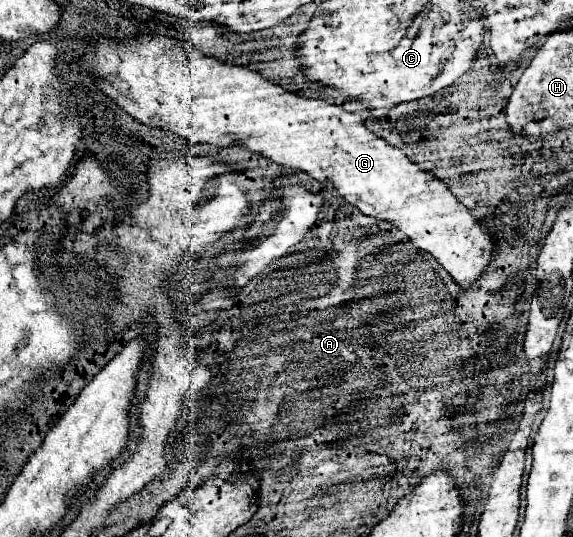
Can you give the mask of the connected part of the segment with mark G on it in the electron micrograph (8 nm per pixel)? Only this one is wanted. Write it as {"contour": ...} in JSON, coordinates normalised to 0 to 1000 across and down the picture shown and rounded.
{"contour":[[[251,67],[227,78],[175,74],[157,97],[147,101],[143,115],[126,119],[126,130],[154,130],[157,138],[171,142],[175,168],[199,182],[213,205],[255,235],[307,246],[332,268],[363,264],[373,272],[401,272],[419,264],[440,287],[461,287],[482,305],[527,317],[538,328],[558,335],[565,346],[579,343],[579,350],[632,399],[691,417],[733,466],[750,469],[810,536],[817,536],[820,525],[841,510],[848,488],[855,484],[862,454],[859,436],[834,417],[831,399],[806,384],[771,335],[757,343],[757,331],[716,302],[698,276],[681,272],[674,261],[646,246],[625,212],[600,209],[565,182],[534,182],[527,175],[503,171],[461,149],[436,127],[384,119],[373,108],[346,97],[332,78],[300,74],[290,67]]]}

